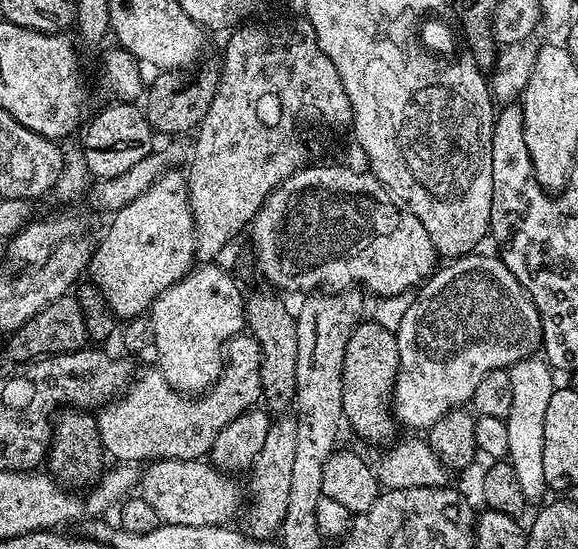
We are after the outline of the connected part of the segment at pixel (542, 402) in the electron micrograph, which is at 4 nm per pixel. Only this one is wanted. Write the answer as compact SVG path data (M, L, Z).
M542 357L522 358L517 364L509 367L509 381L513 387L513 405L509 416L505 419L508 426L508 450L506 461L511 463L517 472L517 481L521 484L521 492L525 492L528 503L548 493L545 480L545 411L549 408L549 396L557 388L556 375Z

